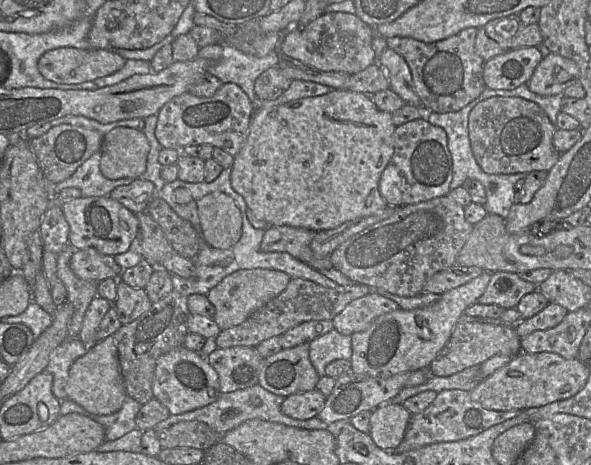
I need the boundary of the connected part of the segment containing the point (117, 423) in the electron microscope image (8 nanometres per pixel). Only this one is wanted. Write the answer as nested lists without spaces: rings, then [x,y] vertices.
[[[126,395],[121,409],[111,415],[89,415],[89,418],[100,423],[105,428],[106,441],[121,438],[130,431],[137,429],[135,418],[141,404]]]

